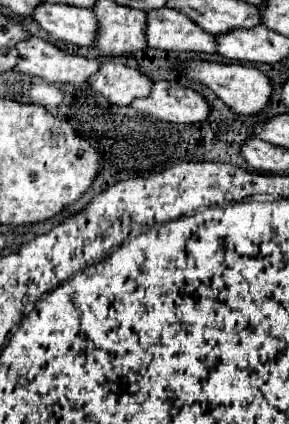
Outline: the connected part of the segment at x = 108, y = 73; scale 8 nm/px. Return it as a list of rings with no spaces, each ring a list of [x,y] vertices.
[[[102,62],[98,72],[88,76],[88,86],[116,106],[128,106],[138,96],[148,96],[152,82],[136,68]]]

